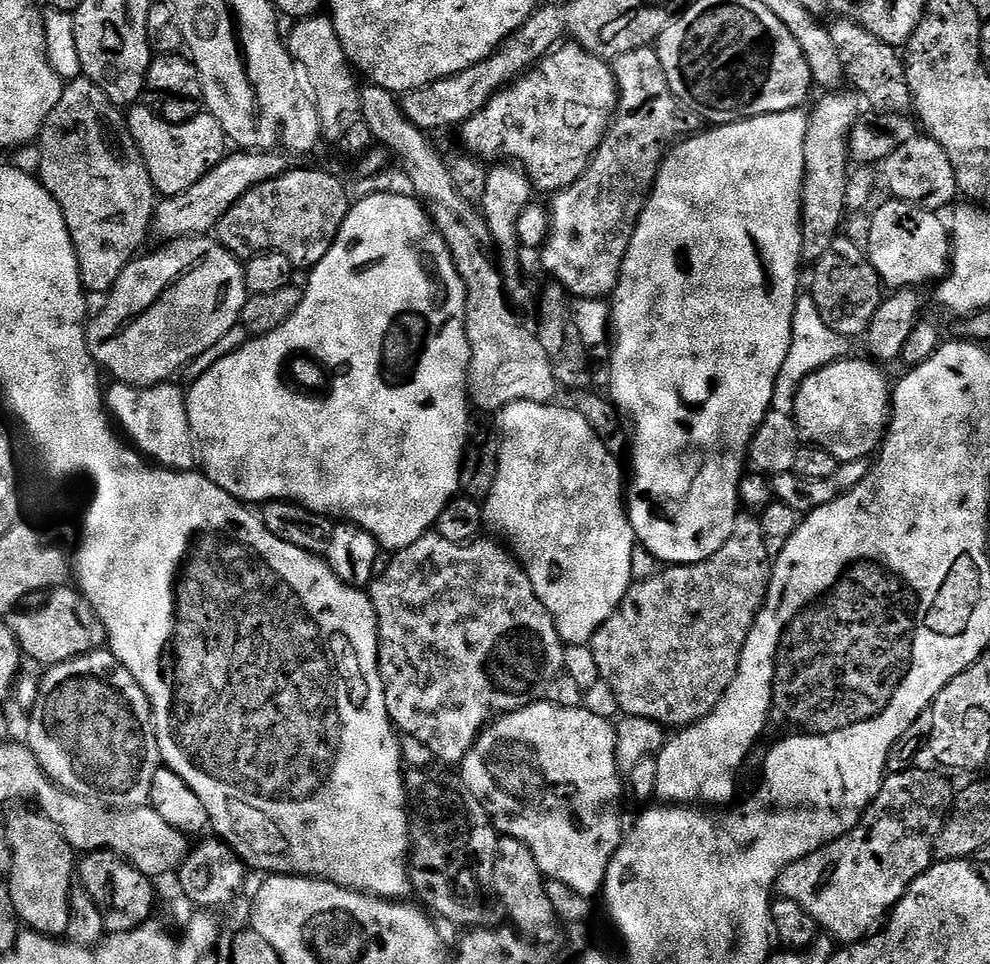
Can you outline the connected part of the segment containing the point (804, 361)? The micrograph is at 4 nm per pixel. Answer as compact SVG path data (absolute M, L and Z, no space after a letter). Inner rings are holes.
M797 295L792 319L792 341L790 350L786 354L786 362L782 362L782 370L776 379L773 405L779 411L791 413L795 409L796 395L805 378L817 372L819 368L834 363L835 360L845 359L844 344L846 344L845 337L840 336L830 326L826 326L826 322L822 322L822 314L818 314L818 306L814 306L811 295Z

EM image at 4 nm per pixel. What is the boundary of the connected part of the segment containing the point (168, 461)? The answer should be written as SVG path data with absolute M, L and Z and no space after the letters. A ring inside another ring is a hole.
M174 382L154 387L136 388L111 383L106 392L106 406L119 429L141 455L163 468L195 471L199 465L198 445L189 422L187 395Z

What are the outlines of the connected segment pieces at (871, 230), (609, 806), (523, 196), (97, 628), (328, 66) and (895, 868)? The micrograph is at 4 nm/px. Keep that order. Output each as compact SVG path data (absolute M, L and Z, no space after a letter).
M895 198L878 204L868 224L866 251L869 262L880 276L881 285L888 290L899 290L943 280L952 258L949 225L945 221L943 224L935 211L918 204L907 204Z
M533 702L525 704L522 708L514 708L511 712L505 712L504 715L496 717L481 732L480 737L474 742L474 746L466 754L462 765L462 779L464 785L482 802L482 806L488 812L488 817L491 818L492 825L495 826L497 833L501 837L512 836L518 842L525 844L530 850L530 854L534 854L534 862L538 862L540 871L549 881L559 882L572 890L578 890L578 894L589 898L596 898L601 895L612 855L620 848L622 843L620 795L623 792L625 795L626 792L625 785L622 783L622 773L616 761L616 724L613 721L598 718L582 706L563 708L547 702Z
M500 162L488 168L486 194L482 194L478 207L492 235L494 248L500 251L498 267L504 277L505 289L513 301L520 300L524 296L524 284L520 281L522 249L518 238L518 217L522 215L522 210L526 210L528 204L533 203L532 195L534 195L532 182L523 168L508 162Z
M57 586L47 589L47 596L48 600L41 604L25 603L6 616L20 651L27 659L29 656L43 666L51 666L105 647L108 638L106 630L93 610L92 603L84 597L79 587Z
M331 15L306 16L291 25L292 33L287 33L286 47L292 55L292 63L306 72L307 87L316 103L320 119L320 135L325 141L338 142L350 126L360 120L360 89L357 73L348 63L338 38Z
M913 766L907 768L904 772L893 772L885 775L883 784L880 785L880 792L872 799L871 804L860 817L860 821L853 826L850 831L842 833L837 840L831 840L829 844L823 844L818 850L814 850L810 854L806 854L802 858L798 858L792 864L785 864L780 876L776 879L775 891L780 896L785 896L801 904L817 922L821 929L824 928L836 940L841 940L841 945L858 944L868 939L869 935L875 933L887 921L891 911L895 908L896 903L900 901L906 894L906 890L910 890L910 886L919 878L929 866L934 863L934 845L936 842L936 834L944 825L944 818L948 814L949 808L952 806L954 799L954 788L948 785L948 780L939 771L927 772L924 768Z

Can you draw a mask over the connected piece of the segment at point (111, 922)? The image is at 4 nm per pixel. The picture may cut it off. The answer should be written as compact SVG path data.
M102 851L81 855L78 860L78 880L90 894L90 898L94 898L94 902L99 906L105 929L109 933L129 932L153 919L152 911L156 908L156 888L152 885L155 884L153 877L142 874L142 870L138 870L118 853Z

